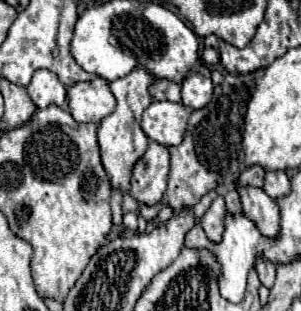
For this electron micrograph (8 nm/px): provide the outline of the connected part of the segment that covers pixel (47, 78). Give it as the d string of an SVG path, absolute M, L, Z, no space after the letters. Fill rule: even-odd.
M40 69L38 73L34 73L34 77L26 89L28 89L32 103L40 109L44 109L52 103L58 107L62 107L66 103L66 87L58 81L56 73L52 73L48 69Z

